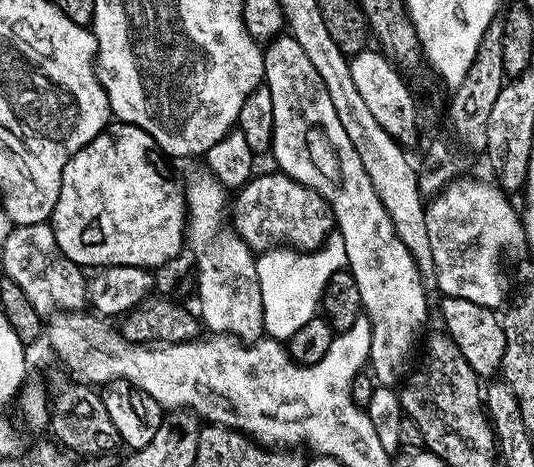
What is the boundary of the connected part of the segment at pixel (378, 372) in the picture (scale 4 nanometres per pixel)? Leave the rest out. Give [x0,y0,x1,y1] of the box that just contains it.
[263,36,429,387]

